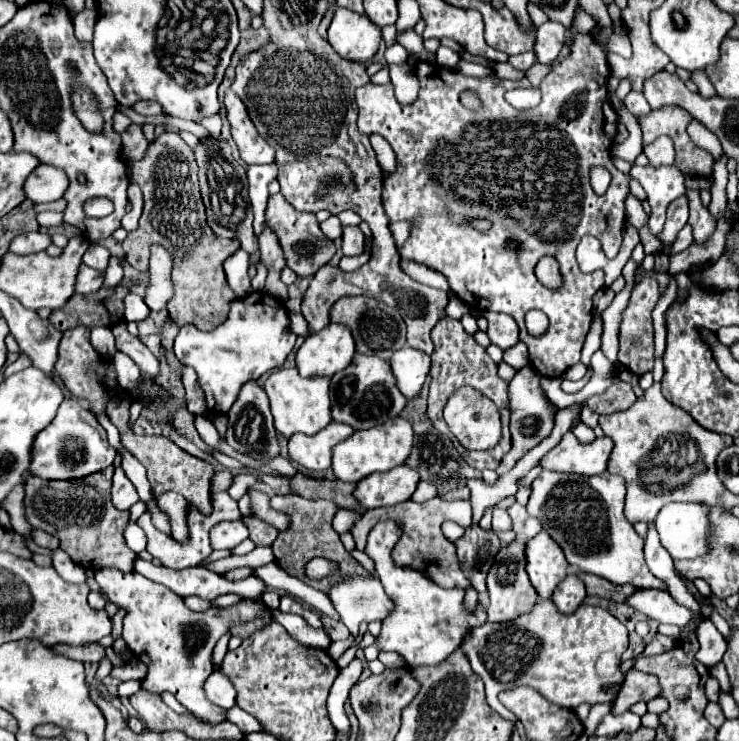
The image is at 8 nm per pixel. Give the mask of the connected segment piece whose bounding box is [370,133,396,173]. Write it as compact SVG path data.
M370 135L370 143L372 143L372 149L376 151L376 157L378 157L378 163L384 171L390 171L394 173L396 169L396 157L394 157L394 151L390 149L390 145L380 137L380 135Z

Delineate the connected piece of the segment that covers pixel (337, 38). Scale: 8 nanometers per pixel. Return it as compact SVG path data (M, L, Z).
M336 7L332 25L328 29L328 41L334 51L350 61L366 63L378 51L382 29L374 25L366 15Z

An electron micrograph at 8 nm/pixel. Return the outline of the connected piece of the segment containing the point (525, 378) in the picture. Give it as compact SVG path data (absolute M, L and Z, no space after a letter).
M526 365L524 369L520 369L516 373L516 377L510 381L508 385L508 409L510 409L510 435L512 435L512 447L510 451L506 453L506 457L502 457L496 473L498 475L504 475L508 473L516 461L526 453L530 451L532 447L536 447L542 439L546 439L554 427L554 413L552 411L558 411L558 407L550 407L542 389L540 389L540 375L532 369L532 365Z

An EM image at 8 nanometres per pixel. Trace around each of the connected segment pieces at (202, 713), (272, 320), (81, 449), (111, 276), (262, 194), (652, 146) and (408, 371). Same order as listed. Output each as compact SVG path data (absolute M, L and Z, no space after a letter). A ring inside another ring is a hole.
M100 569L96 571L96 581L102 593L116 603L118 607L126 609L128 615L124 617L124 633L122 639L126 647L148 665L148 675L142 681L142 689L150 693L172 693L178 703L188 709L192 717L208 721L216 725L226 719L226 709L208 701L204 693L204 681L212 673L212 649L234 623L250 621L262 613L264 607L250 599L242 599L234 607L224 609L208 609L204 613L196 613L184 605L184 601L166 589L164 585L152 583L150 579L142 577L140 573L122 573L118 569Z
M250 293L248 297L230 303L228 319L210 333L202 333L192 325L180 329L174 341L174 353L182 365L194 367L198 381L206 393L208 409L226 415L244 383L260 379L264 373L280 367L292 351L296 335L290 329L290 319L284 305L264 293Z
M68 397L62 401L54 421L36 435L28 473L40 479L80 479L106 469L112 465L114 457L116 449L110 447L106 431L100 427L96 417L84 409L78 399Z
M112 255L112 257L110 257L110 263L108 263L108 269L106 269L104 287L118 285L118 281L122 281L122 277L124 277L124 269L122 269L122 265L120 265L120 257Z
M276 163L268 165L250 165L248 183L250 183L250 201L254 209L254 233L256 237L264 231L264 209L268 199L268 183L276 179Z
M658 137L656 141L648 143L644 147L646 157L650 159L650 165L674 165L674 147L670 145L670 137Z
M402 347L392 355L390 365L406 399L414 399L428 377L430 355L412 347Z

